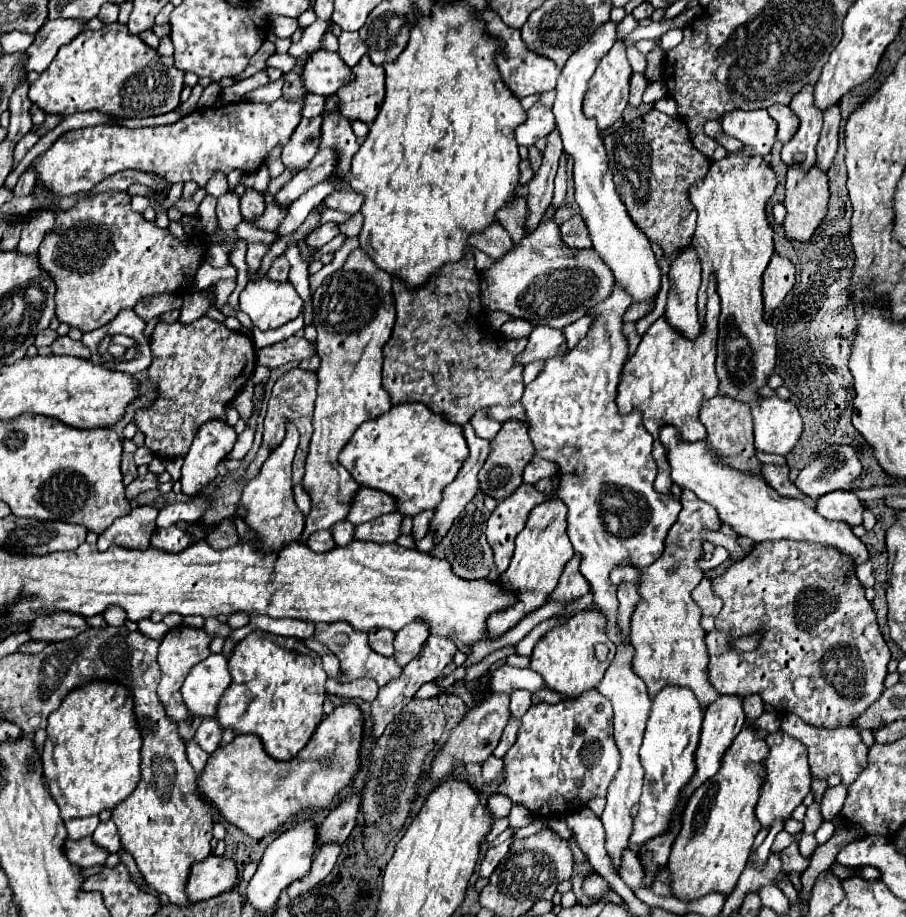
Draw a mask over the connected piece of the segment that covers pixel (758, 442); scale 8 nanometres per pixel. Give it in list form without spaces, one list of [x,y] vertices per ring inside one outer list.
[[[762,397],[750,405],[754,417],[754,445],[758,451],[786,455],[802,433],[798,409],[780,397]]]

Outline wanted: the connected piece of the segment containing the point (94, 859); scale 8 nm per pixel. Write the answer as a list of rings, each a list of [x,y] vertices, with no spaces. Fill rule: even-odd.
[[[84,837],[80,841],[72,841],[72,839],[66,839],[64,841],[64,851],[66,851],[66,857],[72,865],[78,865],[78,867],[92,867],[92,865],[100,865],[104,863],[104,859],[110,855],[108,851],[100,849],[98,845],[94,845],[92,839]]]

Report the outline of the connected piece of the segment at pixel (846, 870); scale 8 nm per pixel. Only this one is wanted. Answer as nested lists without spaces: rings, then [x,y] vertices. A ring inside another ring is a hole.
[[[835,861],[830,869],[839,879],[844,880],[855,875],[857,867],[844,866]]]

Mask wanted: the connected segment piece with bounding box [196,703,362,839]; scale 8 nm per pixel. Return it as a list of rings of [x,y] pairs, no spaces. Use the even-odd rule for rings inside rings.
[[[354,703],[336,707],[316,729],[310,743],[292,759],[292,761],[274,761],[262,747],[262,741],[256,735],[236,735],[232,743],[218,747],[196,779],[196,793],[212,803],[218,813],[240,831],[252,839],[262,839],[270,831],[276,831],[282,823],[290,821],[304,809],[322,809],[328,807],[334,795],[352,783],[358,773],[360,763],[360,741],[362,741],[362,713]]]

